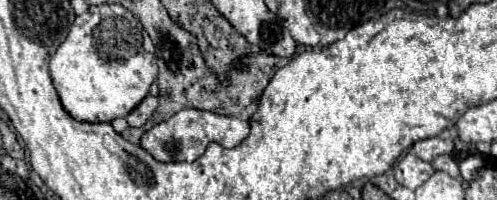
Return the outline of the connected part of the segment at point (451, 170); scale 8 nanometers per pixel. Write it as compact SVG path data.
M439 156L439 158L435 158L431 164L433 164L435 170L443 170L443 172L447 172L449 176L459 178L459 166L457 166L457 162L453 160L453 156Z

